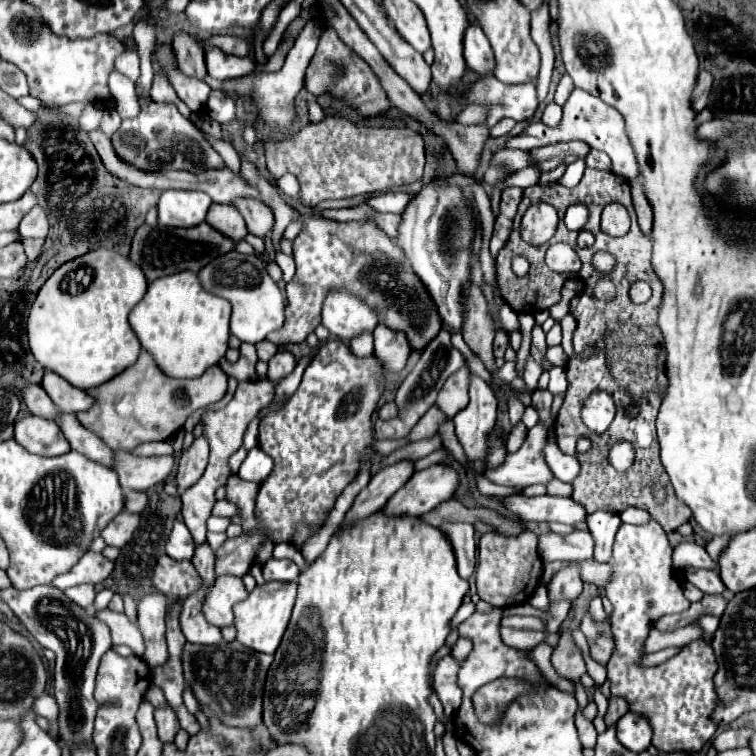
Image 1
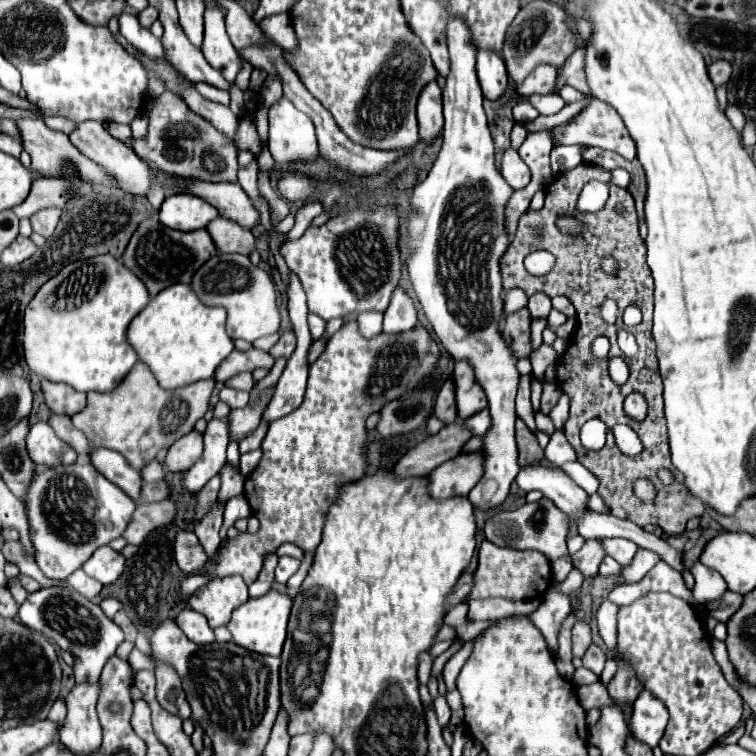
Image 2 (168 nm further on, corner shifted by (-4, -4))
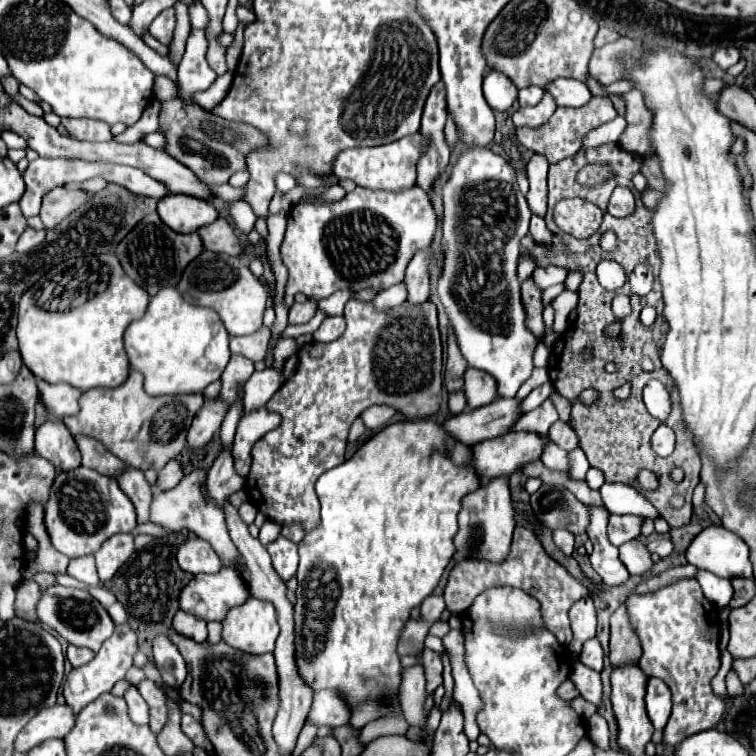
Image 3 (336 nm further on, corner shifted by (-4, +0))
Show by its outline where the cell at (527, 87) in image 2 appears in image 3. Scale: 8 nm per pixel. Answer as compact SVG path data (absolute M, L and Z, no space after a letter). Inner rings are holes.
M573 78L555 80L553 84L549 84L547 92L551 92L555 96L557 106L571 106L571 108L583 106L591 98L589 88L581 80L573 80Z

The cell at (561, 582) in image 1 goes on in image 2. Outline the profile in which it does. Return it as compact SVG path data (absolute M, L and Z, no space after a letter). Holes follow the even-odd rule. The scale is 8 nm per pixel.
M587 540L579 552L571 556L573 568L577 568L585 578L593 578L599 574L599 564L605 552L601 552L599 540Z

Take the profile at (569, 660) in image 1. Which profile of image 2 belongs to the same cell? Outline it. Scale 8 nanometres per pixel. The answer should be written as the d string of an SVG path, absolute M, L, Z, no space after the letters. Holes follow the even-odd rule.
M577 622L573 626L573 656L583 658L591 644L591 628L587 622Z

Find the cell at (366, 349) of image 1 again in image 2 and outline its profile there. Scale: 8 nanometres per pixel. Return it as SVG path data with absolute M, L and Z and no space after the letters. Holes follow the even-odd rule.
M369 312L365 316L357 316L359 332L365 340L371 340L373 336L381 334L381 322L383 322L383 314L379 314L379 312Z

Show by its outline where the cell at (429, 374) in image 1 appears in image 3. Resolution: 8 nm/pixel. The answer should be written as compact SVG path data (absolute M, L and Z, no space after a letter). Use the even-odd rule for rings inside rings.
M371 406L361 414L365 428L373 432L385 428L393 416L395 416L395 410L389 406Z

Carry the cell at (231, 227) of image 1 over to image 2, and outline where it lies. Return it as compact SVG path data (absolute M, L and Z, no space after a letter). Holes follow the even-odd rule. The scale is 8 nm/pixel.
M223 216L211 220L207 224L207 232L211 234L219 252L239 252L249 256L255 250L255 238L251 230L245 230L237 222L227 220Z

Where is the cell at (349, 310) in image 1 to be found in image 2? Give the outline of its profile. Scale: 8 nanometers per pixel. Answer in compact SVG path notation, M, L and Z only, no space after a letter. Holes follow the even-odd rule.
M389 206L375 208L373 212L363 208L347 208L345 212L339 212L335 218L327 220L323 226L311 226L301 238L283 244L281 254L287 266L299 276L303 284L309 312L321 316L325 322L333 318L357 318L363 312L385 312L401 276L401 262L397 250L397 210Z

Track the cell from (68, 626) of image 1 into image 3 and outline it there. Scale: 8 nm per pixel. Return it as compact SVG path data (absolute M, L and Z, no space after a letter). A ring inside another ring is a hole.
M59 584L43 590L43 596L37 604L37 616L39 616L39 622L55 628L59 636L65 638L69 644L85 646L85 648L91 648L93 652L97 652L101 644L115 630L115 624L107 614L107 610L89 592L77 590L77 588L65 588Z

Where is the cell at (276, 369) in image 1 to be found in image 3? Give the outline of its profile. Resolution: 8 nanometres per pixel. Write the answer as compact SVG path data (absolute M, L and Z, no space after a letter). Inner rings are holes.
M307 298L303 304L293 304L291 312L289 312L289 324L305 324L309 322L317 312L317 300Z

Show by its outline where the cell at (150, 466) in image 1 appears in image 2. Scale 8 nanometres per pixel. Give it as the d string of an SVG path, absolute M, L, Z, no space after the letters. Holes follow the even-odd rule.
M191 430L187 436L183 436L181 440L177 440L169 452L167 458L163 462L163 468L167 472L183 472L189 470L195 462L197 456L201 456L201 434Z

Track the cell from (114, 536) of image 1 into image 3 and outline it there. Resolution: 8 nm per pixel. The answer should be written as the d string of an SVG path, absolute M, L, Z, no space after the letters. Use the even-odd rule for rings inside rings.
M195 468L173 490L157 492L153 496L153 504L151 504L151 522L163 524L173 532L179 532L179 530L193 532L195 536L199 536L199 538L203 538L211 544L211 548L223 560L223 566L235 568L243 562L241 554L237 552L235 544L229 540L223 510L213 500L209 500L207 492L205 492L205 480L207 480L207 470L205 468Z

